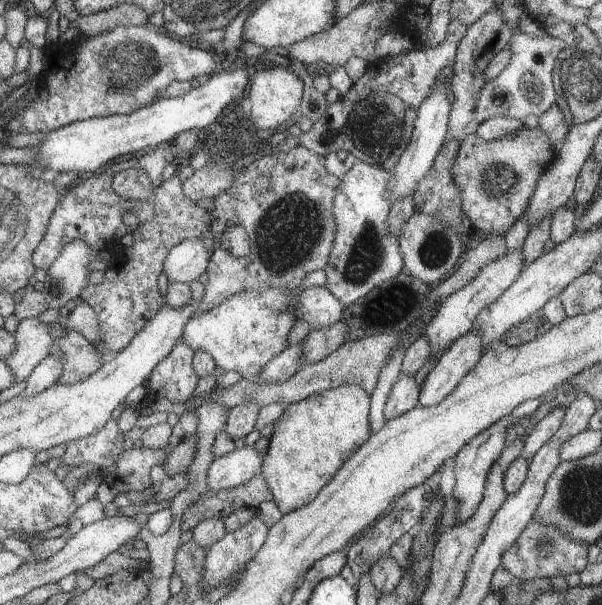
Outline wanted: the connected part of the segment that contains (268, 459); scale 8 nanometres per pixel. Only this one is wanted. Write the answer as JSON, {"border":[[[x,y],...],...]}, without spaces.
{"border":[[[359,385],[321,391],[291,404],[274,422],[260,472],[281,513],[292,513],[313,502],[372,434],[373,429],[369,431],[369,397]]]}

